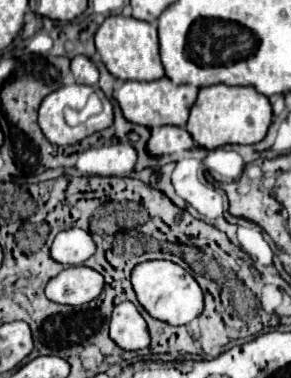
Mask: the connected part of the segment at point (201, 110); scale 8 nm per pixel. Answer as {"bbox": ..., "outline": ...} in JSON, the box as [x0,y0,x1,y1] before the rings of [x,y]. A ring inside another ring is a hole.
{"bbox":[186,85,272,149],"outline":[[[212,85],[200,89],[198,99],[190,109],[186,131],[192,135],[196,145],[204,149],[216,149],[232,143],[254,145],[266,137],[270,121],[272,121],[272,107],[268,99],[260,95],[254,87]]]}

